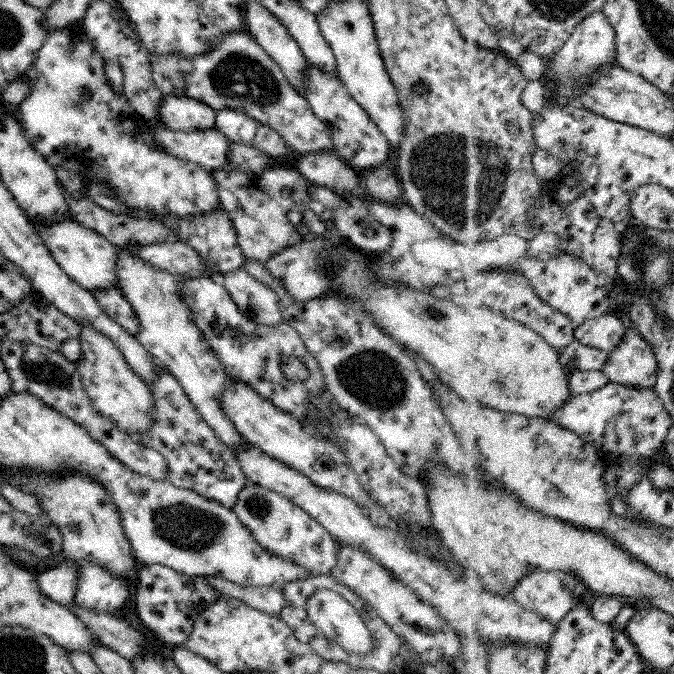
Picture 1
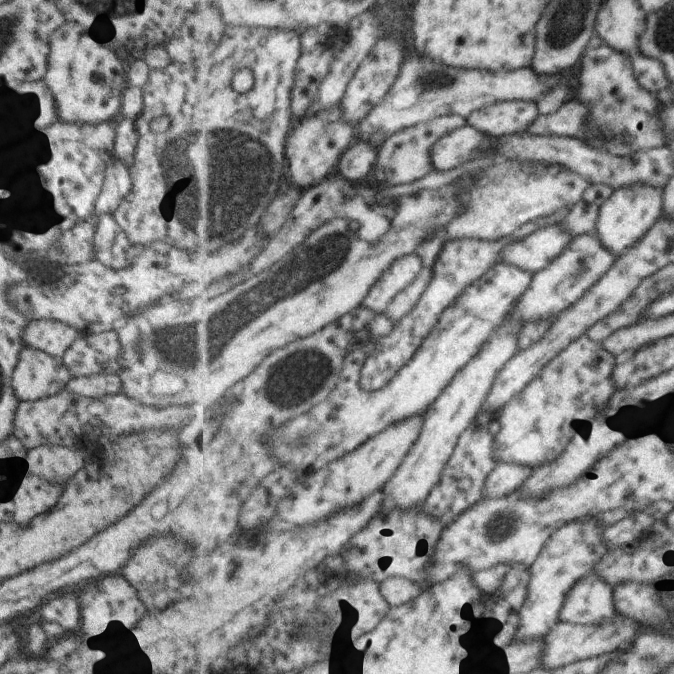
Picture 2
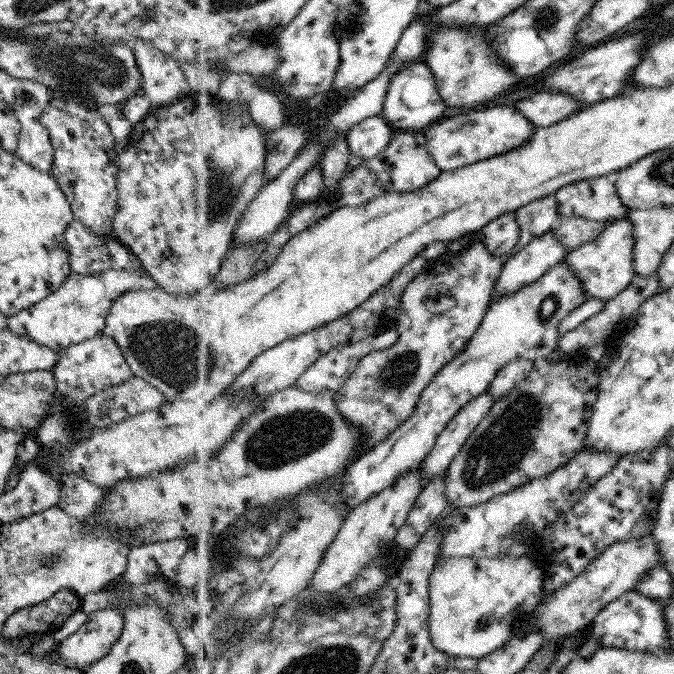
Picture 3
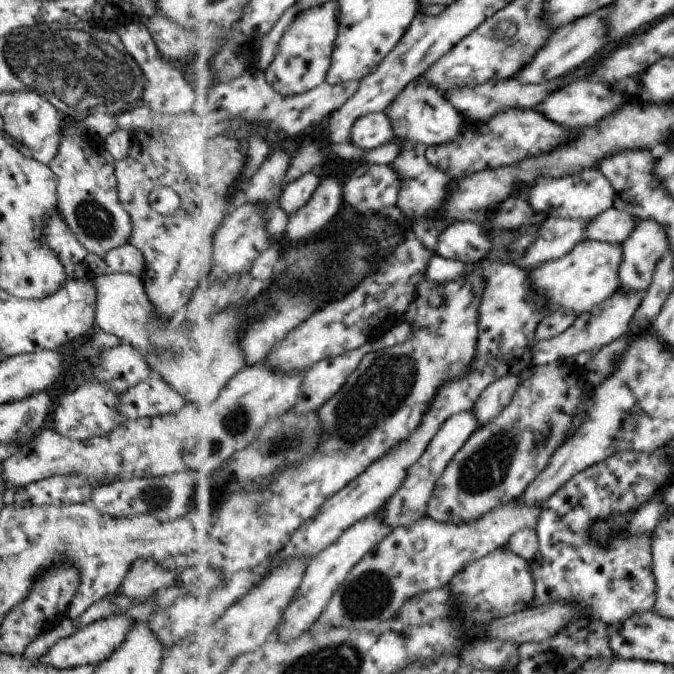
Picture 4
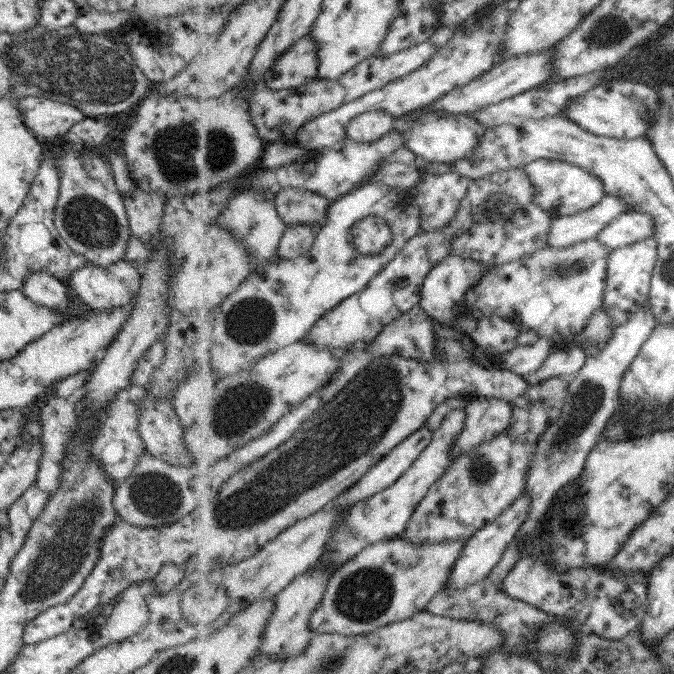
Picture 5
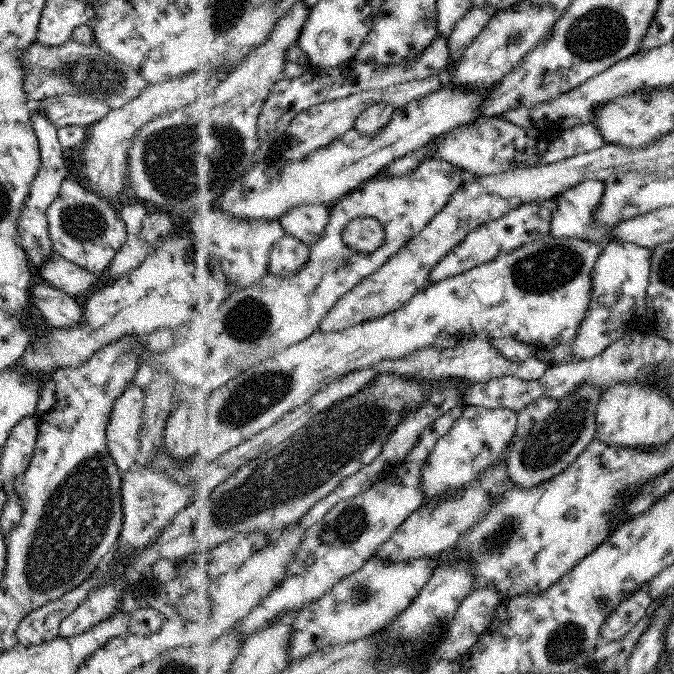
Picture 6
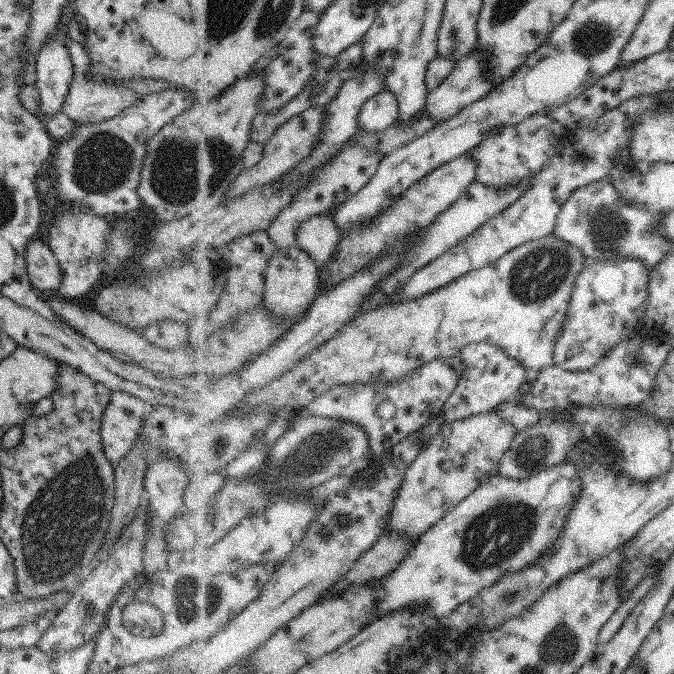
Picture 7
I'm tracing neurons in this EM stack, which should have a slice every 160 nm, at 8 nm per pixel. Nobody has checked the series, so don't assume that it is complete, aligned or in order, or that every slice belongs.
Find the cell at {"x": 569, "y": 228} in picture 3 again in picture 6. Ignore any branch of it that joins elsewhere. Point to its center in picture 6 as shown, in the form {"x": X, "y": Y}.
{"x": 652, "y": 231}

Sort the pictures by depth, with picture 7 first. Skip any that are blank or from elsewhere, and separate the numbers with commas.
7, 6, 5, 4, 3, 2, 1

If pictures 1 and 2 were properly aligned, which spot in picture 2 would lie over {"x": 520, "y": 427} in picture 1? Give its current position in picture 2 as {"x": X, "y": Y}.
{"x": 153, "y": 427}

